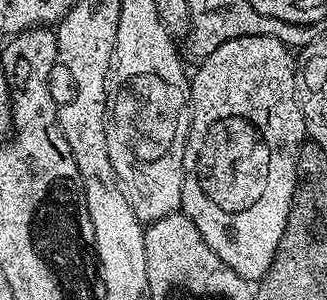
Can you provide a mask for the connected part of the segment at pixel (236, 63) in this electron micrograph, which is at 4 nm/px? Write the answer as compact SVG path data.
M249 35L247 37L233 37L233 41L224 41L209 57L198 64L199 67L190 76L191 84L191 124L187 134L185 145L185 157L183 158L183 188L181 189L182 214L197 225L197 233L205 237L205 245L233 269L242 279L258 281L263 278L273 257L277 253L277 245L285 233L285 221L289 217L289 209L293 201L295 185L301 176L299 173L299 153L308 138L305 117L301 113L299 104L299 92L295 90L295 73L297 70L297 59L292 48L286 47L277 37L263 37L261 35Z

